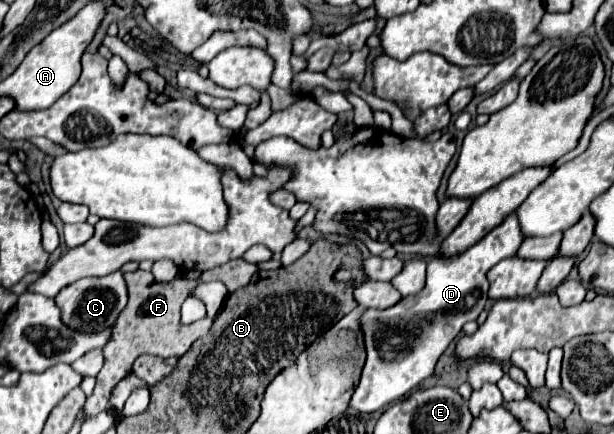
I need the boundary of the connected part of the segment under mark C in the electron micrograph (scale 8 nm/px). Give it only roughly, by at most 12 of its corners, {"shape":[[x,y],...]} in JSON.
{"shape":[[117,270],[81,278],[55,296],[65,326],[85,334],[115,324],[127,306]]}

